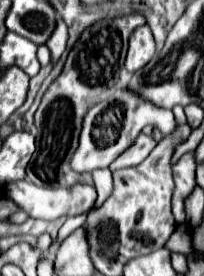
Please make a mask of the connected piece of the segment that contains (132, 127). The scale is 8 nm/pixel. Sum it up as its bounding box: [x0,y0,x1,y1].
[70,90,178,172]

